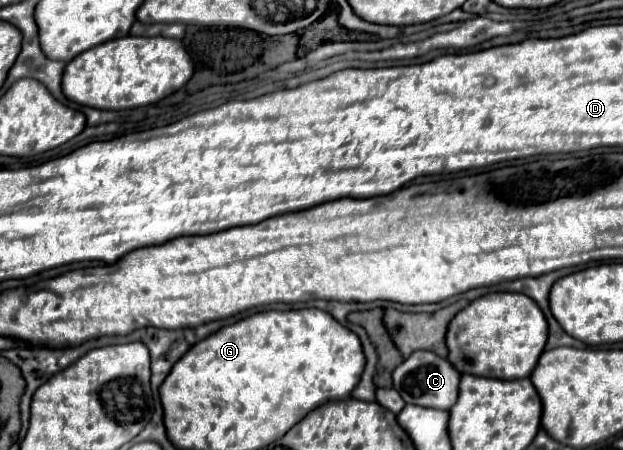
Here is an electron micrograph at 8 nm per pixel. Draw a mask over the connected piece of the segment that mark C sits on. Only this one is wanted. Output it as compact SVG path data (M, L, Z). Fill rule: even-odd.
M418 350L394 370L392 378L394 378L394 388L404 398L404 402L426 406L426 408L450 410L458 398L458 390L460 390L458 384L462 374L446 358L440 358L434 352Z

